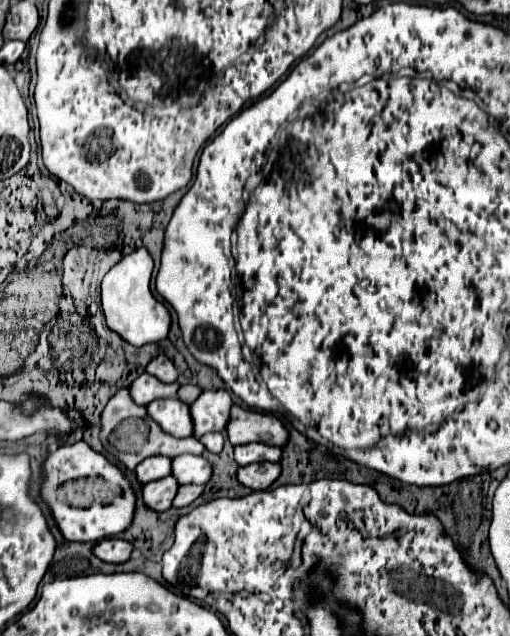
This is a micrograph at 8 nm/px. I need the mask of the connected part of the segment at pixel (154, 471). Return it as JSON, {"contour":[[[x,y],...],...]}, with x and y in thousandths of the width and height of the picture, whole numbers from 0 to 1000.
{"contour":[[[306,715],[306,719],[290,719],[282,722],[271,734],[267,734],[267,747],[275,759],[294,759],[306,753],[318,753],[325,747],[333,747],[333,719],[322,715]]]}

